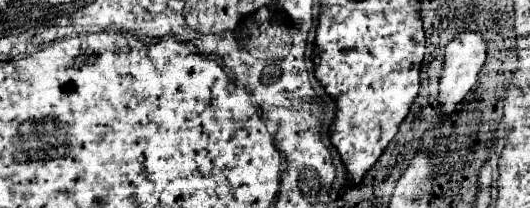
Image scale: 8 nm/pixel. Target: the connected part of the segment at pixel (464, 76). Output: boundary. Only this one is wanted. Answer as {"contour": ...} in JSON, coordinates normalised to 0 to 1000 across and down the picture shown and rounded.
{"contour":[[[872,149],[842,226],[838,351],[830,370],[826,486],[834,534],[849,553],[857,514],[898,399],[898,361],[917,284],[917,197],[906,149]]]}

